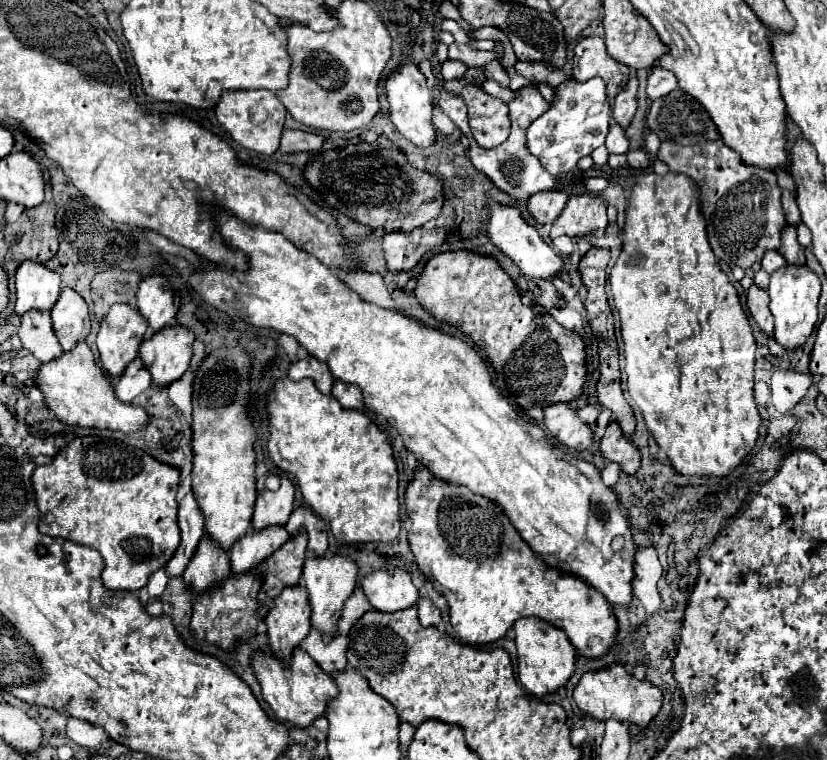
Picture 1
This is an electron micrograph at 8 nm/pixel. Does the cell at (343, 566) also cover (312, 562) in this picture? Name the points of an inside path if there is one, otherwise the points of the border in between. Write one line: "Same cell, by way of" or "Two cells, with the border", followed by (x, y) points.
Same cell, by way of (318, 571)

